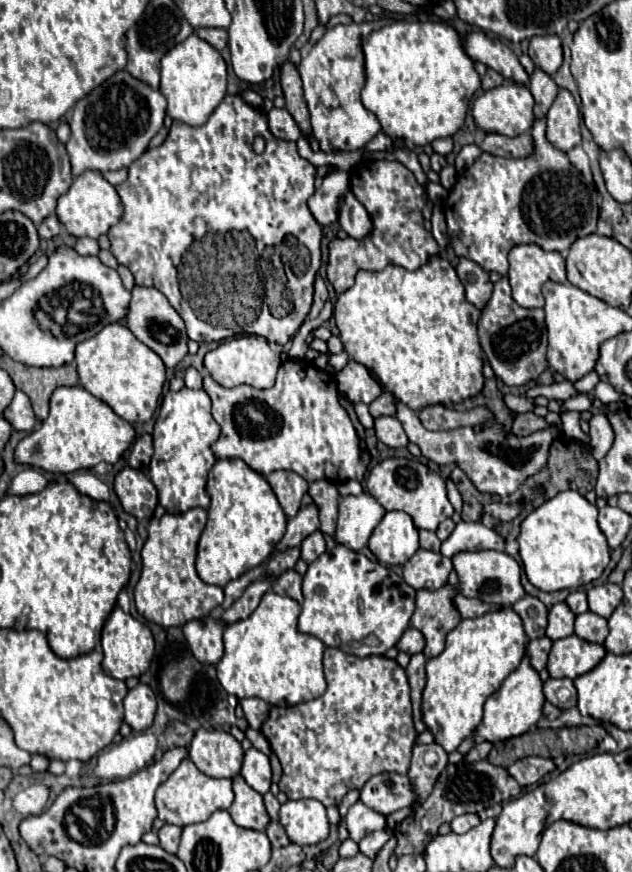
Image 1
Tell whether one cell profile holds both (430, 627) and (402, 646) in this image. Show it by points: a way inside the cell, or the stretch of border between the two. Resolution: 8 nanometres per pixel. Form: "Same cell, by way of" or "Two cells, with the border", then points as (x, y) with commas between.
Two cells, with the border (410, 627), (420, 630), (421, 634), (423, 634), (425, 639), (425, 649), (423, 650), (423, 653)

